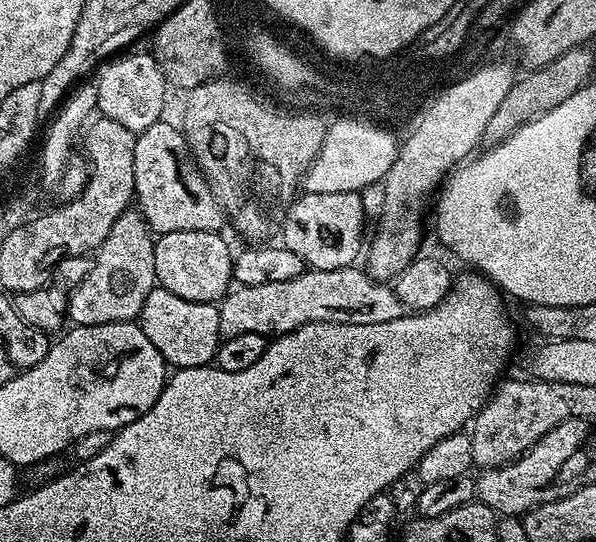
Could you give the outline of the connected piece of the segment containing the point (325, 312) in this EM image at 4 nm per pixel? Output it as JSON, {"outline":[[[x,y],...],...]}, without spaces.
{"outline":[[[358,266],[340,270],[307,270],[296,278],[288,278],[288,282],[238,286],[227,292],[218,304],[223,338],[236,334],[277,338],[316,322],[372,326],[372,322],[392,322],[407,312],[389,283],[373,280],[369,272]]]}

